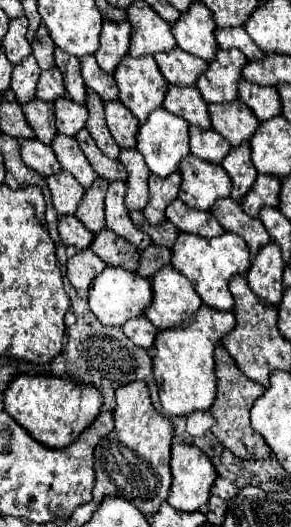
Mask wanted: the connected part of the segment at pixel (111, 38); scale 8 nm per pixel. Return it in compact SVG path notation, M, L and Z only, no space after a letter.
M107 20L107 22L103 22L101 48L95 52L95 58L107 74L113 74L117 64L129 54L131 32L133 32L133 26L129 24L129 20L123 20L123 22L109 22Z

